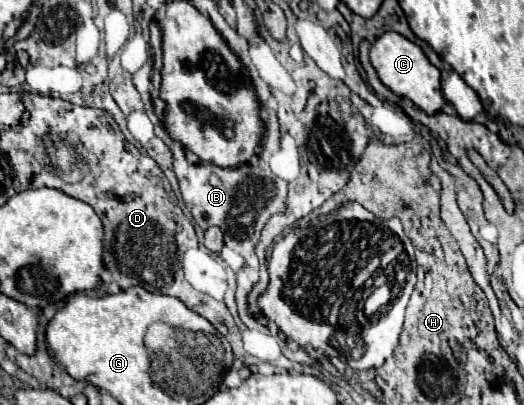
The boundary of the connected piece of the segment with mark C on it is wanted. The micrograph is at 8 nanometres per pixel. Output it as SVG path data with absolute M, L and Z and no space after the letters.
M394 31L382 33L370 47L370 61L372 61L372 67L376 69L380 81L390 91L394 91L400 97L408 97L424 113L434 115L436 111L440 111L446 105L442 91L440 91L440 71L426 59L426 55L422 53L422 49L418 45L404 39L400 33L394 33Z

